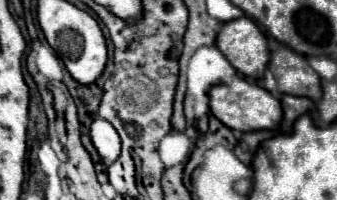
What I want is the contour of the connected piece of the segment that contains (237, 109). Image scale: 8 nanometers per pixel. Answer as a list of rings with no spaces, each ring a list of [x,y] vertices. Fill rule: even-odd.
[[[235,76],[231,84],[219,84],[213,86],[209,92],[209,108],[215,118],[219,118],[227,128],[237,132],[251,132],[251,130],[275,130],[281,122],[283,110],[281,102],[273,98],[265,88],[247,82],[243,76]],[[229,94],[235,94],[237,100],[229,102]]]

